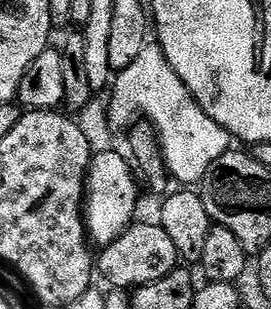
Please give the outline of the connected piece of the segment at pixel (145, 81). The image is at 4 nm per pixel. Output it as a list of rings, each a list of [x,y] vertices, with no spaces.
[[[156,42],[145,44],[142,52],[135,58],[135,62],[131,62],[131,66],[127,66],[127,70],[116,73],[111,84],[112,92],[113,97],[109,100],[110,122],[115,127],[125,130],[142,118],[149,121],[157,133],[157,140],[161,145],[161,156],[165,160],[170,177],[176,183],[177,180],[181,183],[178,185],[200,185],[207,170],[211,170],[211,162],[223,158],[223,154],[230,151],[229,131],[223,126],[219,126],[219,122],[215,122],[215,118],[211,118],[211,114],[207,114],[207,110],[203,110],[203,106],[199,106],[199,102],[193,97],[191,90],[187,90],[183,78],[179,78],[179,74],[175,74],[175,70],[171,66],[171,62],[167,62],[167,54],[163,54],[160,44]]]

